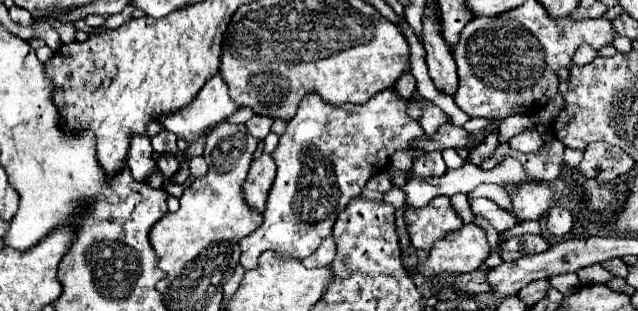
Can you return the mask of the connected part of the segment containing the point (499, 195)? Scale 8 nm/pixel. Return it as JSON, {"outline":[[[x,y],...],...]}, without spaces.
{"outline":[[[481,184],[475,190],[467,194],[470,199],[475,199],[479,197],[486,197],[494,201],[501,208],[506,208],[511,216],[515,217],[513,213],[513,207],[511,205],[511,200],[508,197],[507,192],[501,185],[497,184]]]}

